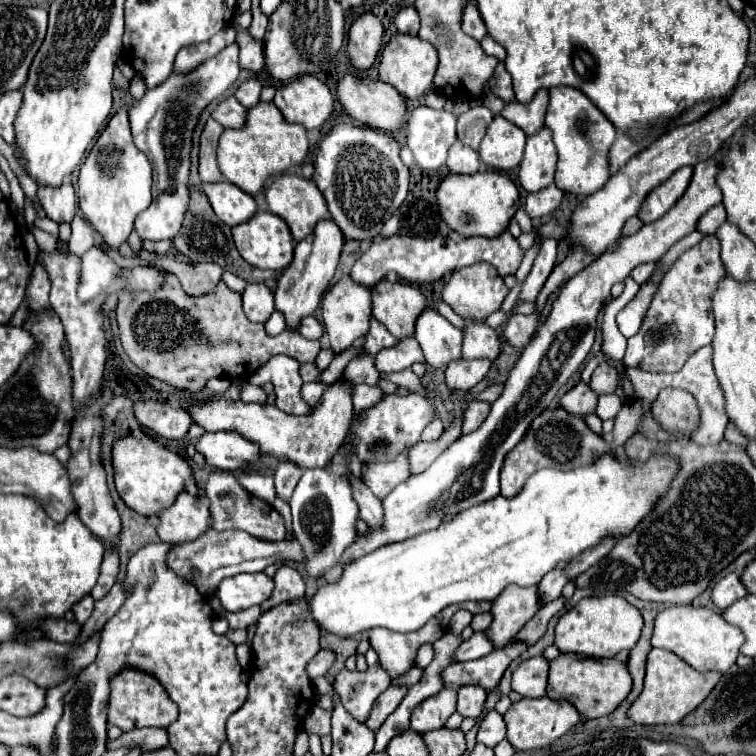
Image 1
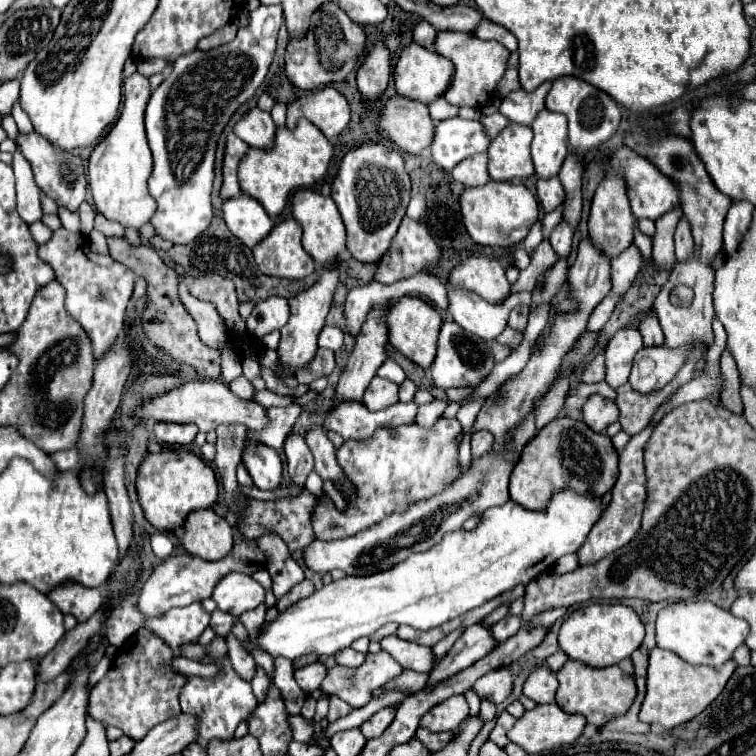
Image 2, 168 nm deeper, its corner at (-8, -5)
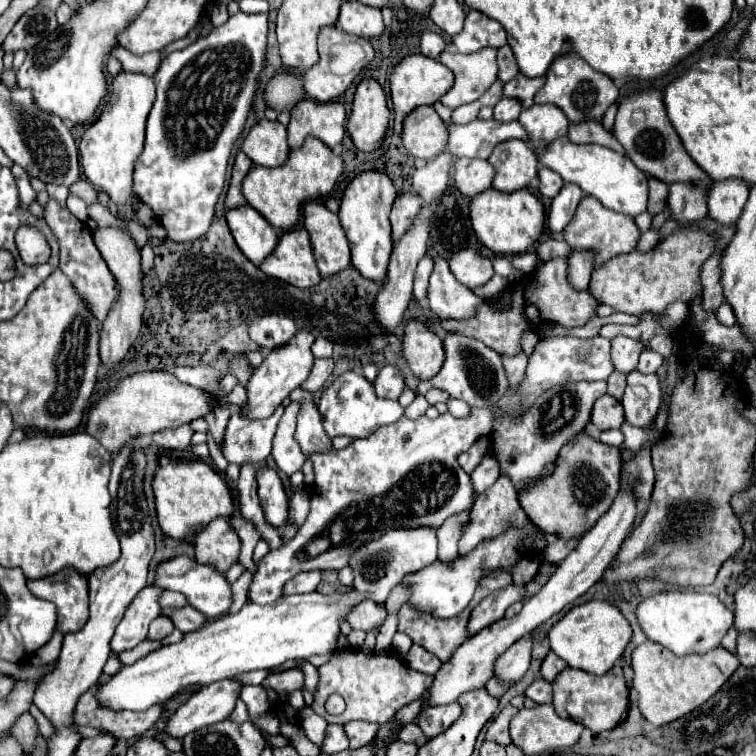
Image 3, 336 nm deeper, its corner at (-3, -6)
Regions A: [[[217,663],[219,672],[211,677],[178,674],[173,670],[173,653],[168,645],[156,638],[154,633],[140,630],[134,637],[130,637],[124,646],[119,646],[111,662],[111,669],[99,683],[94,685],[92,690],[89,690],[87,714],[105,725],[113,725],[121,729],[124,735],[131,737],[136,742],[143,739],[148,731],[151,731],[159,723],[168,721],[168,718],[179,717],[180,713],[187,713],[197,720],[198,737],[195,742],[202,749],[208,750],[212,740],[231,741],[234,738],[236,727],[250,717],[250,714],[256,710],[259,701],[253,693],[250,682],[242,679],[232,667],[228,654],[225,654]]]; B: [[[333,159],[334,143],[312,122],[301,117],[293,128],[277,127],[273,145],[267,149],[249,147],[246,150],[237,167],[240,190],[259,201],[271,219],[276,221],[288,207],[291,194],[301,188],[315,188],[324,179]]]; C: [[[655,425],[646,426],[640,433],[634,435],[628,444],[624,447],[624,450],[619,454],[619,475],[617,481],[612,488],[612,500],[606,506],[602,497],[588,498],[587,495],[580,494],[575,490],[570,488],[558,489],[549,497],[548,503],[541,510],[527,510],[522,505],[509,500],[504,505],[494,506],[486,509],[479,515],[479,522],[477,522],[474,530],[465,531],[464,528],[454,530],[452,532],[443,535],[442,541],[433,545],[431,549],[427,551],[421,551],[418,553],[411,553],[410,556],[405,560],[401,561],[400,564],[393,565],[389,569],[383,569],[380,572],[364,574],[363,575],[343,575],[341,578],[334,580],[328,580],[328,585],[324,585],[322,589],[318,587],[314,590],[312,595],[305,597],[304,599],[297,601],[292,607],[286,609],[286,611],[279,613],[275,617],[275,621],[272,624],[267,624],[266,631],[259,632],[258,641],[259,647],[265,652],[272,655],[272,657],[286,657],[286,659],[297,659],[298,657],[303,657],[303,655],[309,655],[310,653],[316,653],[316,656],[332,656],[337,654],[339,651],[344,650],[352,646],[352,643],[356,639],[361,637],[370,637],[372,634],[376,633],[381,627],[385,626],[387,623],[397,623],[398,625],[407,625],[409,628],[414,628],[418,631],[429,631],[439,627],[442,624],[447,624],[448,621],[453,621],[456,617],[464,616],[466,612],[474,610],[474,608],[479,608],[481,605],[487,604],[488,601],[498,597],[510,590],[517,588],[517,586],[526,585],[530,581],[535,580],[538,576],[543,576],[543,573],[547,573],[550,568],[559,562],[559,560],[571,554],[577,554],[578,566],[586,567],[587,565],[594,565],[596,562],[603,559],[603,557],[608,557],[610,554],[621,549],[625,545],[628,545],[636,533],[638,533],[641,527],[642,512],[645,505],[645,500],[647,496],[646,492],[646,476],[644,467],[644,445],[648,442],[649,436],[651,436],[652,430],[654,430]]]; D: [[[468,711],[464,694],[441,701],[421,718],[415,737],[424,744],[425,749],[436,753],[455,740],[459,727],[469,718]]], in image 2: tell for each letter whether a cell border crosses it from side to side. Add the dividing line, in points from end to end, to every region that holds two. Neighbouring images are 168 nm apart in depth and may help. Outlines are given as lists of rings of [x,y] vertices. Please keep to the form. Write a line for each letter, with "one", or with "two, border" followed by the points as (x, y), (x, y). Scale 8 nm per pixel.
A: two, border (183, 674), (185, 680), (178, 693), (178, 702), (182, 712)
B: one
C: two, border (607, 506), (599, 521), (589, 531), (577, 553)
D: two, border (419, 727), (421, 726), (433, 731), (457, 730)

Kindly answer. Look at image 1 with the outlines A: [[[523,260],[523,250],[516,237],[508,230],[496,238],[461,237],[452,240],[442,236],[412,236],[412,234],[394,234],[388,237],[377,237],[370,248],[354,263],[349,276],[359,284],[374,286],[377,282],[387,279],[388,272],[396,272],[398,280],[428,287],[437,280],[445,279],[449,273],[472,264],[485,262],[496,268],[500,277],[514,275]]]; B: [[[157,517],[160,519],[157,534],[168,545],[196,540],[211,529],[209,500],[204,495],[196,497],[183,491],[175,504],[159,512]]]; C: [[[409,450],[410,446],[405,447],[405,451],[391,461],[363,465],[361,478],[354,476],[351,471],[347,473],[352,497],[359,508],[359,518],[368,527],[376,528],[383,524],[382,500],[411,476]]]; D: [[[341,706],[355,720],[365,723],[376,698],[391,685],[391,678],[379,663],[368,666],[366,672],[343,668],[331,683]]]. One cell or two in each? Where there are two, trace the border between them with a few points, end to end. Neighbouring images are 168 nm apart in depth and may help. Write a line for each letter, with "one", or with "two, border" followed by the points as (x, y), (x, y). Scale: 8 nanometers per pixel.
A: one
B: one
C: two, border (361, 478), (361, 481), (381, 501)
D: one

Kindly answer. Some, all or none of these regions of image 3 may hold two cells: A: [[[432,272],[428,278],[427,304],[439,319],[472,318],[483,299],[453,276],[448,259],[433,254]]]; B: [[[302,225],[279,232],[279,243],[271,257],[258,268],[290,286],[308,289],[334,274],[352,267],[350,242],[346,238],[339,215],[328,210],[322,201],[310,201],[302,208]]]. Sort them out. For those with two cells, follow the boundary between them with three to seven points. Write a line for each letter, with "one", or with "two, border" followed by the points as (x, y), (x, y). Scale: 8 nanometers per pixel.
A: one
B: two, border (302, 224), (308, 234), (314, 260), (322, 278)

